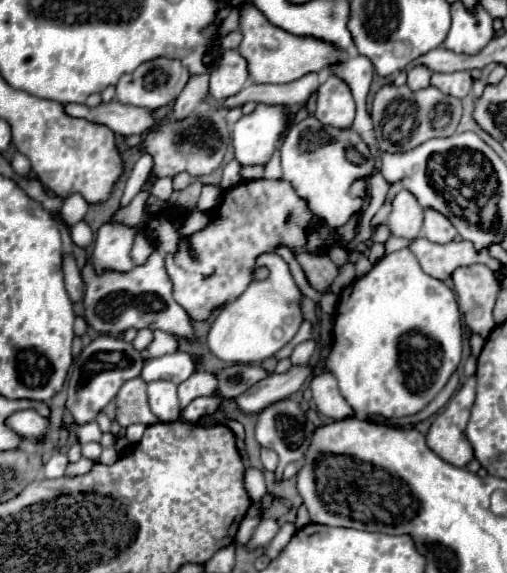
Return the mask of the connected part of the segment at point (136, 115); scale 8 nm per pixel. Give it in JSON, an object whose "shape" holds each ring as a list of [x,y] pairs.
{"shape":[[[117,101],[101,103],[99,107],[93,107],[93,109],[89,109],[87,105],[67,103],[65,111],[73,117],[83,117],[83,119],[89,119],[95,123],[103,123],[109,129],[113,129],[117,135],[123,135],[123,137],[143,135],[157,125],[155,111],[145,111],[145,107],[121,105]]]}

